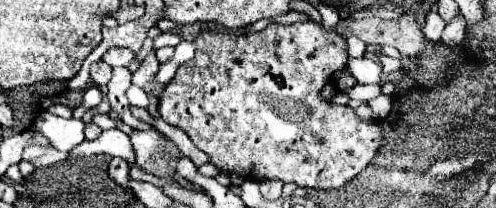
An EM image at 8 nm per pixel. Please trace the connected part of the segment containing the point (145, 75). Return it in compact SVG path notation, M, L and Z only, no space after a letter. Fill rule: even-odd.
M154 50L148 52L148 56L142 60L140 68L132 74L132 84L140 86L140 88L144 88L144 90L148 92L148 88L150 88L150 80L152 80L154 74L158 72L158 66L160 66L160 64L158 64L158 60L156 60Z

